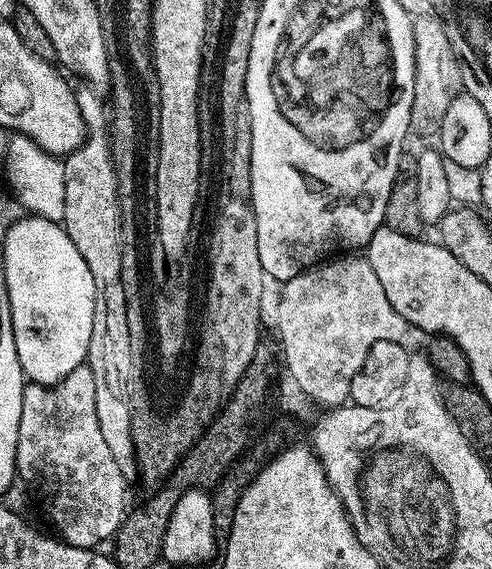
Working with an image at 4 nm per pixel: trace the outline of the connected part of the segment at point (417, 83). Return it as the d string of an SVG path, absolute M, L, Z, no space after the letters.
M415 16L412 19L413 46L415 47L415 77L413 78L413 110L411 111L410 131L419 136L438 137L441 122L445 122L445 113L453 98L461 94L459 88L463 84L464 69L455 55L449 42L449 34L445 34L445 26L436 16Z

